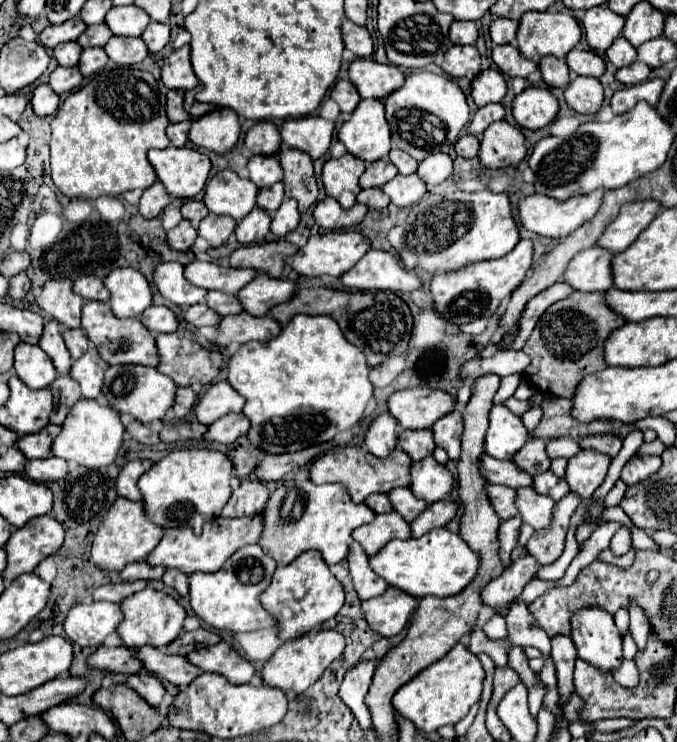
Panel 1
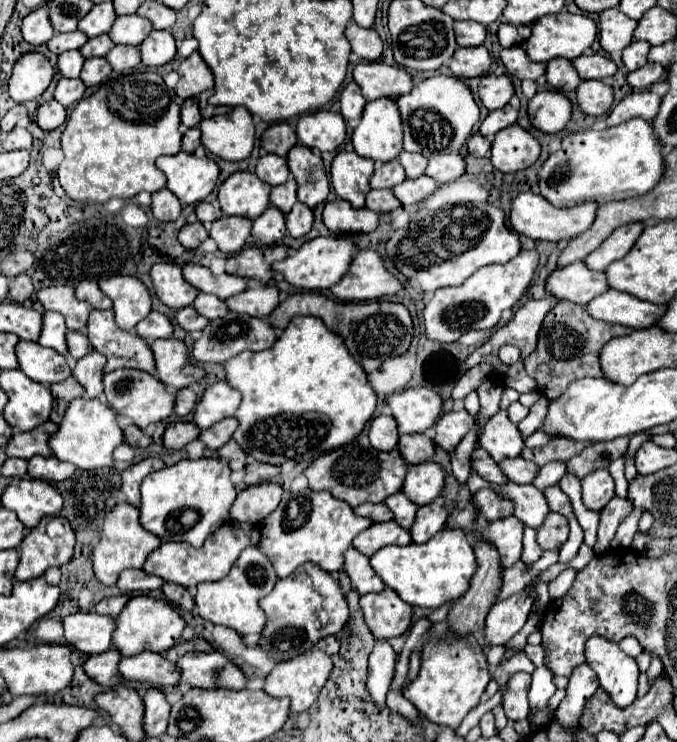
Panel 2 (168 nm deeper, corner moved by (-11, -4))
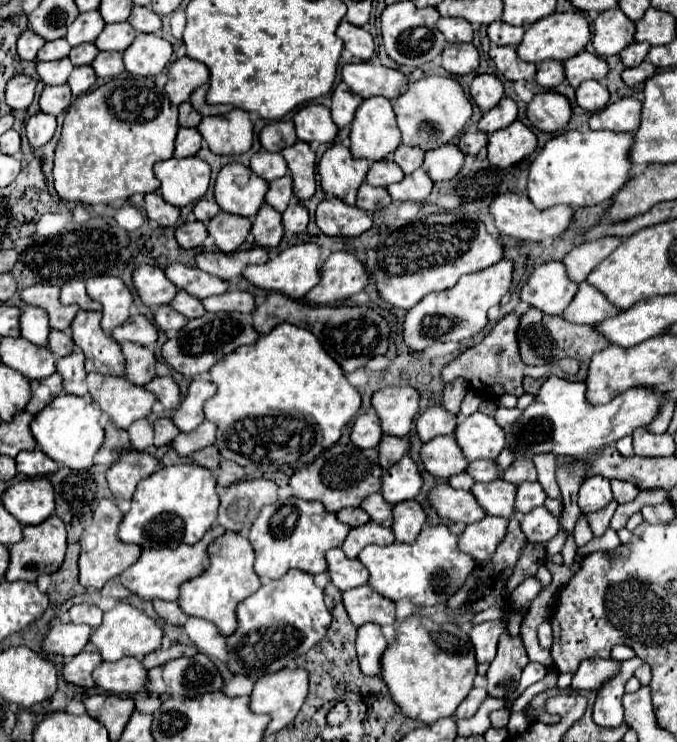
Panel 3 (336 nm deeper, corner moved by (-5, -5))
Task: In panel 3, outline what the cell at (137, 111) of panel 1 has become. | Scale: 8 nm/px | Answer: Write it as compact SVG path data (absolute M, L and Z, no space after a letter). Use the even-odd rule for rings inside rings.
M121 76L79 96L65 114L63 132L55 148L53 176L59 198L91 206L99 202L115 204L117 200L125 202L128 199L137 204L137 208L143 208L145 194L159 188L159 180L153 174L153 164L173 156L178 130L178 107L171 106L167 92L157 88L153 78Z

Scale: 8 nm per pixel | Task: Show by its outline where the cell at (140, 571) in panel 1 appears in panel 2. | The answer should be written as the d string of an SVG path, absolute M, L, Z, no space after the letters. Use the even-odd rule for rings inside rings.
M127 569L121 573L117 587L121 593L135 593L135 591L151 591L151 589L161 589L163 581L159 577L151 577L143 573L143 569Z

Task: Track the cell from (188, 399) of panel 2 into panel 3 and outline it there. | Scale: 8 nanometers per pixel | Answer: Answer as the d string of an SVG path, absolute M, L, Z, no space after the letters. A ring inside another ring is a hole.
M155 376L143 388L153 392L157 396L157 400L165 406L165 410L175 410L179 406L179 402L181 402L179 386L175 384L175 380L171 376Z

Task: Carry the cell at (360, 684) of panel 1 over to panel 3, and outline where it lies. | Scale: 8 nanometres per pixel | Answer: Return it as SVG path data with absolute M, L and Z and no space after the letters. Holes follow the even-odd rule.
M361 626L357 628L357 638L355 638L355 650L359 656L359 664L363 674L373 674L377 676L381 670L381 654L385 652L387 642L381 634L381 626Z

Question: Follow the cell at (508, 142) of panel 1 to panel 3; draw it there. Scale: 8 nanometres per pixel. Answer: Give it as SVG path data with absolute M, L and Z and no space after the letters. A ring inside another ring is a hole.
M515 120L511 126L497 130L489 136L487 158L499 168L509 168L529 158L537 148L537 136L523 122Z

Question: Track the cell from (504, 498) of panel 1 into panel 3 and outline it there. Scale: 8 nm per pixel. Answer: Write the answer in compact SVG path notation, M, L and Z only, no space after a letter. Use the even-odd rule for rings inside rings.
M449 484L433 486L427 492L427 502L437 512L437 516L447 518L451 522L471 524L485 516L485 510L481 510L471 492L455 490Z

